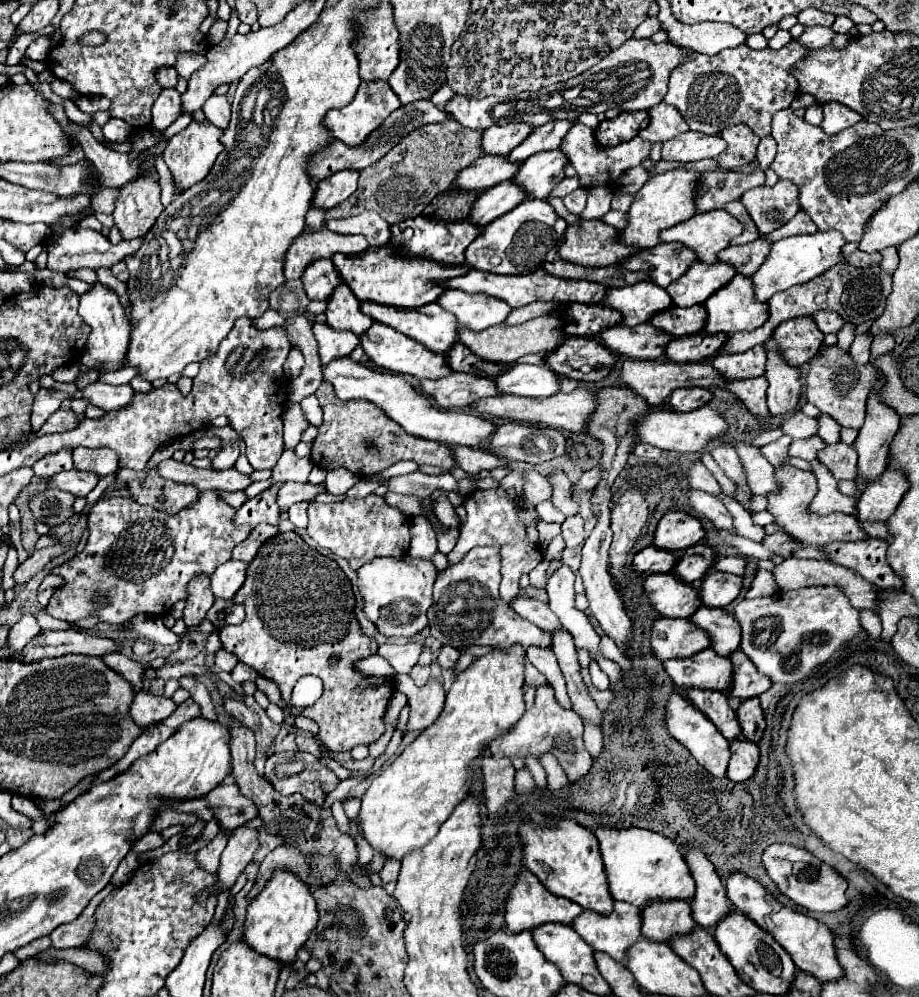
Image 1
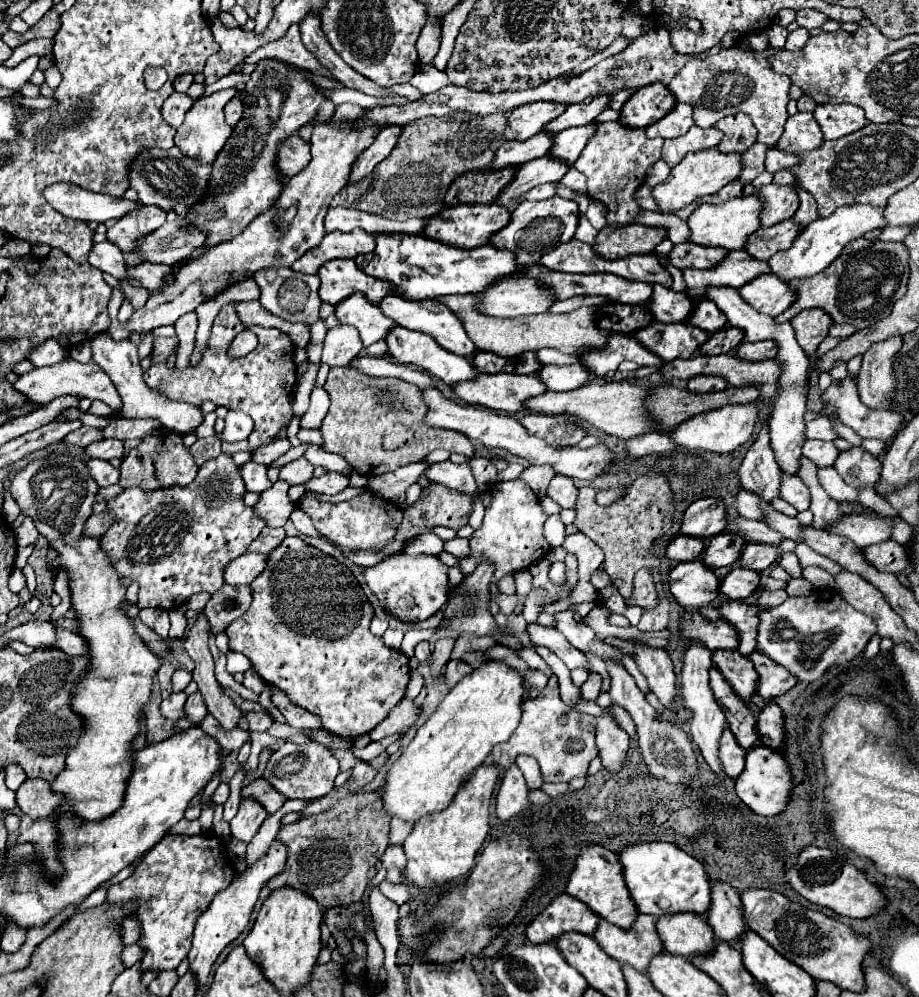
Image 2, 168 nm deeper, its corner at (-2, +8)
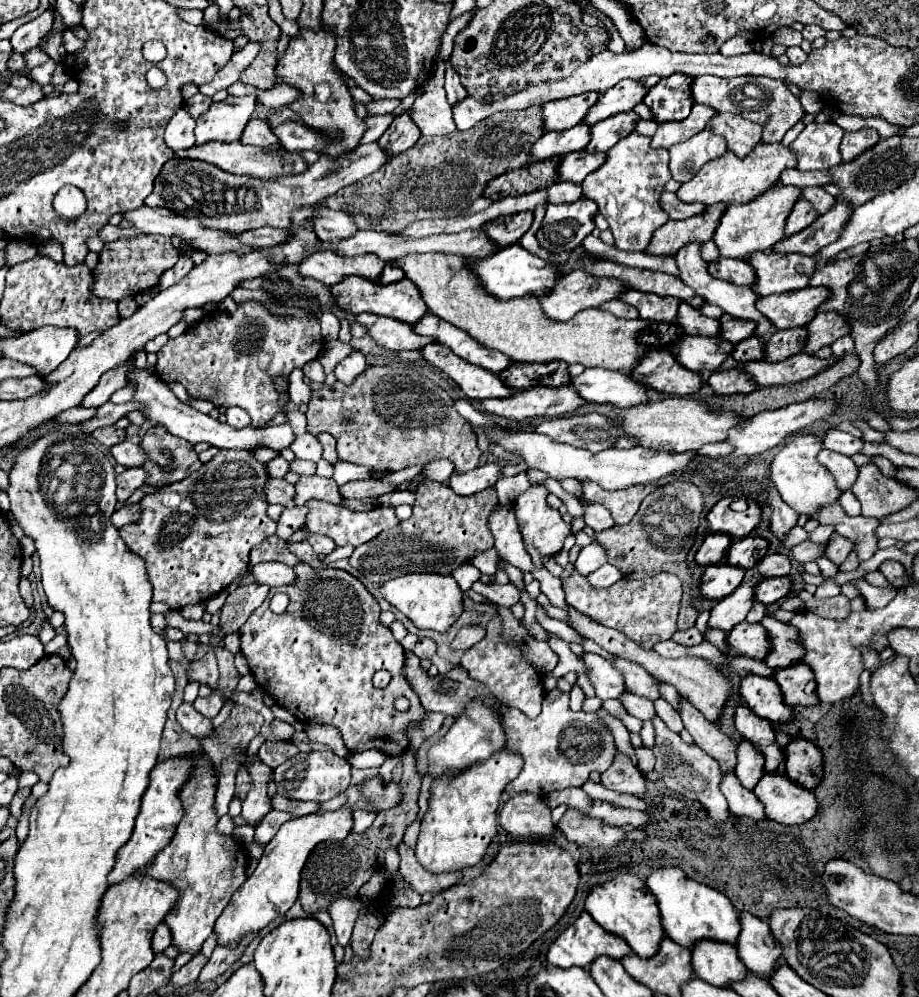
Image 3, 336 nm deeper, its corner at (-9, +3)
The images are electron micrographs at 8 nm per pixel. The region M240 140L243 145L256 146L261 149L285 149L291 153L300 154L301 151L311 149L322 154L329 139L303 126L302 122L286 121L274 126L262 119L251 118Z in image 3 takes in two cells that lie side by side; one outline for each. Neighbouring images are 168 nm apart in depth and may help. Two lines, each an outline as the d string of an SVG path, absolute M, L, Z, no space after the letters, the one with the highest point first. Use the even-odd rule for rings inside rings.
M251 118L247 122L242 137L240 137L243 145L251 145L260 147L261 149L274 148L277 150L283 150L283 144L279 141L279 138L270 132L268 122L258 118Z
M286 121L274 126L268 124L270 132L283 144L283 149L291 153L300 153L305 150L317 151L322 154L323 148L328 142L328 138L318 132L302 125L302 122Z

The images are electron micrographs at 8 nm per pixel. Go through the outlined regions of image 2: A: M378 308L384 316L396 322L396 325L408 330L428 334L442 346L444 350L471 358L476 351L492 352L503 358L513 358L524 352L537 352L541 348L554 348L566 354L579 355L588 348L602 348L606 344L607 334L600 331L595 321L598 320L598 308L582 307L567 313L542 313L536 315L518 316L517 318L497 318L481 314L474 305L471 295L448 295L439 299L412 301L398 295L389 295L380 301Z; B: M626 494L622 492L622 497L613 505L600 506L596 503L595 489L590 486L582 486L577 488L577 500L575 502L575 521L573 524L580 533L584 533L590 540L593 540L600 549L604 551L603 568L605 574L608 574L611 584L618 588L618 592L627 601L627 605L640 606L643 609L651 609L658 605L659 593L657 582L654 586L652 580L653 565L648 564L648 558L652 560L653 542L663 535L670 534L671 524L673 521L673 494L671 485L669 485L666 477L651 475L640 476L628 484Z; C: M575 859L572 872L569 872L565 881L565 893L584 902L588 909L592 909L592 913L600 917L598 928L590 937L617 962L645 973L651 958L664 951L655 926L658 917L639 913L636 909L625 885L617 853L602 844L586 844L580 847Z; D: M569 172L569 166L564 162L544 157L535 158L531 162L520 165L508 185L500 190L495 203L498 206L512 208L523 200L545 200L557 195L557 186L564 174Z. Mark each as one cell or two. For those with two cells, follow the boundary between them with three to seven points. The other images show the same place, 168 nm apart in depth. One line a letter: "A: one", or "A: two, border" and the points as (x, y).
A: two, border (438, 300), (459, 319), (465, 334), (477, 350)
B: two, border (651, 569), (641, 568), (635, 574), (631, 597), (628, 601)
C: two, border (639, 913), (627, 928), (600, 917)
D: two, border (558, 181), (548, 181), (532, 187), (520, 196), (515, 203)

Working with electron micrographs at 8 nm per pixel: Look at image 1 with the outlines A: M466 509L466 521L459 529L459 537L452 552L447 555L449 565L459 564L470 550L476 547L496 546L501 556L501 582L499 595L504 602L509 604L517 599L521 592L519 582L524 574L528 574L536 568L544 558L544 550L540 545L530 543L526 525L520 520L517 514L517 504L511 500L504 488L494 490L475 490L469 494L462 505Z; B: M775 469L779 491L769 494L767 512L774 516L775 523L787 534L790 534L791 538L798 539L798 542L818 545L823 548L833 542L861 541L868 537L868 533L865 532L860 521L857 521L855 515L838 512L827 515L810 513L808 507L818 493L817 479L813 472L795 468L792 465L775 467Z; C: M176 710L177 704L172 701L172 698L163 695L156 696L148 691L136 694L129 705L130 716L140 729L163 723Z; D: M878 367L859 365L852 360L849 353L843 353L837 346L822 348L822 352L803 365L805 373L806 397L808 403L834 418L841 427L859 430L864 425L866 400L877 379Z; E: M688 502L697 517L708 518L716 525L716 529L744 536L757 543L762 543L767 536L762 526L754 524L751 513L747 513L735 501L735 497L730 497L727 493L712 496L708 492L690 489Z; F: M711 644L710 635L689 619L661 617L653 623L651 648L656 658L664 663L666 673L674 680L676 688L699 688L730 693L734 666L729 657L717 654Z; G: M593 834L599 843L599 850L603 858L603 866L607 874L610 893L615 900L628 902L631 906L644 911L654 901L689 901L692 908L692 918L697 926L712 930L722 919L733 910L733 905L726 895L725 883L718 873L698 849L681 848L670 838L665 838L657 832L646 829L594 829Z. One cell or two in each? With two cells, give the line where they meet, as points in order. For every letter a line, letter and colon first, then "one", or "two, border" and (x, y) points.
A: one
B: one
C: one
D: one
E: two, border (717, 496), (729, 511), (737, 534)
F: two, border (710, 647), (708, 646), (690, 657), (671, 658), (663, 662)
G: two, border (683, 849), (685, 861), (691, 873), (691, 878), (694, 881), (694, 894), (691, 901)

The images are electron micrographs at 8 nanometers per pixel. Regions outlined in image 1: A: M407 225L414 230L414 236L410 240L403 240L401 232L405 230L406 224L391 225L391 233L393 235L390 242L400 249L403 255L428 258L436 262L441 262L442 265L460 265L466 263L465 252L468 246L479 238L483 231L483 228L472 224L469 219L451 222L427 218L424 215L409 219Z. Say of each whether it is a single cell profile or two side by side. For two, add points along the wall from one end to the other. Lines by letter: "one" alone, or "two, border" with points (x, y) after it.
A: one

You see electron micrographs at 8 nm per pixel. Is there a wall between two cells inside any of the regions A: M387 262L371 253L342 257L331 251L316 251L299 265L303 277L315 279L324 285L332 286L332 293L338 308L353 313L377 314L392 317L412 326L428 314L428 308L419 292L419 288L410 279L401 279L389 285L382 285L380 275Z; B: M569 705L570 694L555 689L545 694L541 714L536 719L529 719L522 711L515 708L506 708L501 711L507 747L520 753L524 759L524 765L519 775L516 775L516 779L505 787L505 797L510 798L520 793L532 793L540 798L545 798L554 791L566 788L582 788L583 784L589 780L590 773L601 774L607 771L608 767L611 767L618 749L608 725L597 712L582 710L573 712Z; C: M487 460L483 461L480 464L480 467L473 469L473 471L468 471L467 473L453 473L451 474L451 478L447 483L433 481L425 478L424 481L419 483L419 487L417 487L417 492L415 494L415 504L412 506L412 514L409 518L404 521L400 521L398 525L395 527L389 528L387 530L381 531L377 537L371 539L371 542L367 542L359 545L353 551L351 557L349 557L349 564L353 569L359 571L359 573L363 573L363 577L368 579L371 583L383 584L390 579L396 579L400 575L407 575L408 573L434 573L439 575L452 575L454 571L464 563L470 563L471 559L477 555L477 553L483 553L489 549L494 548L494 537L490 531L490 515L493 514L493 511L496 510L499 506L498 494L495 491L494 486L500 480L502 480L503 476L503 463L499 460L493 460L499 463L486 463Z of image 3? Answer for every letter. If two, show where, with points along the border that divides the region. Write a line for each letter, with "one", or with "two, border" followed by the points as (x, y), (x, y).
A: two, border (379, 282), (352, 275), (347, 276), (332, 286)
B: one
C: two, border (447, 483), (462, 495), (472, 494), (483, 488), (493, 488)

